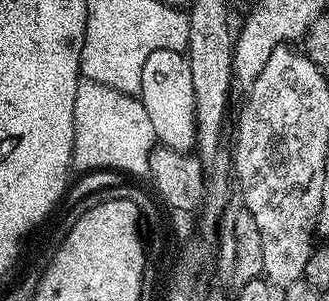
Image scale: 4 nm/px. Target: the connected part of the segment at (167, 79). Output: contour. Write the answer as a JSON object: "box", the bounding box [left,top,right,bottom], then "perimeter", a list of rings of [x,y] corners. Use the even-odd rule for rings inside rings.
{"box":[140,49,198,153],"perimeter":[[[160,49],[144,61],[140,98],[148,118],[152,120],[155,140],[163,147],[171,147],[187,153],[195,150],[198,141],[192,73],[188,69],[185,54]]]}

